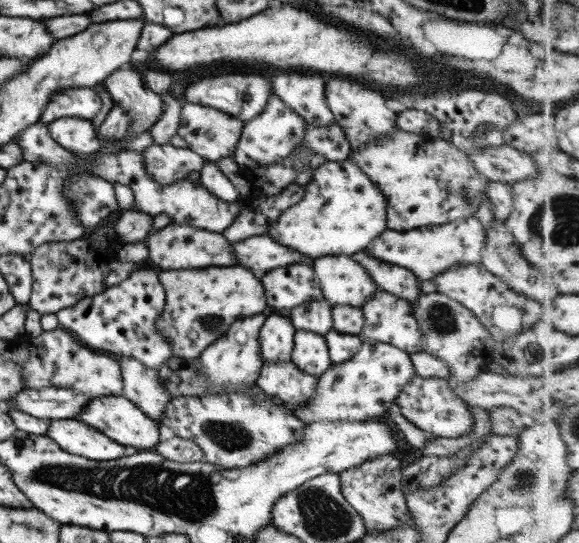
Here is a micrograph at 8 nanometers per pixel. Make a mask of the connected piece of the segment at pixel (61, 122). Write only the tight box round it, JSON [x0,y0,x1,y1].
[47,117,100,155]

